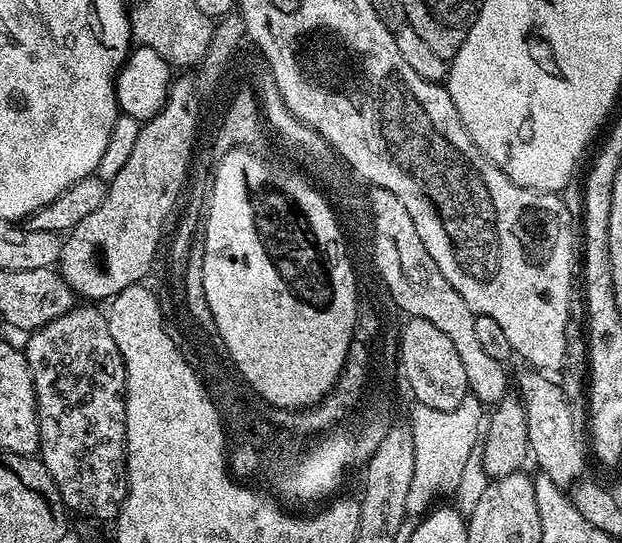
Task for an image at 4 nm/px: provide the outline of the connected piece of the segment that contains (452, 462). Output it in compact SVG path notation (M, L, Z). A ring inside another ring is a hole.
M468 393L457 409L429 409L429 405L420 403L415 403L412 408L409 426L413 443L413 477L409 481L407 510L423 513L438 495L450 496L457 489L457 481L461 481L463 466L469 458L469 449L473 449L480 438L485 407L476 395Z

